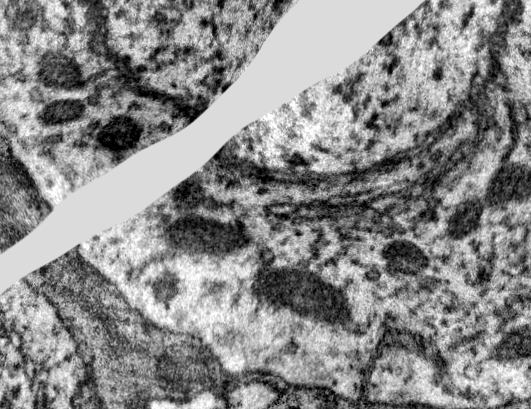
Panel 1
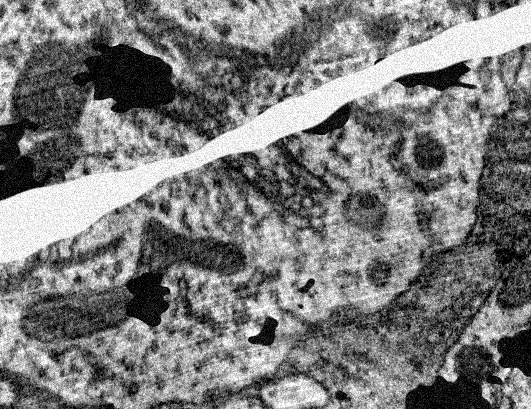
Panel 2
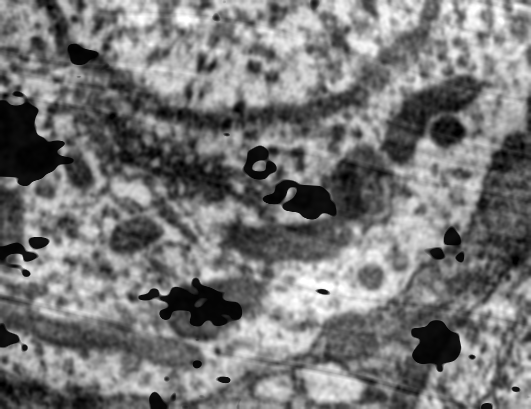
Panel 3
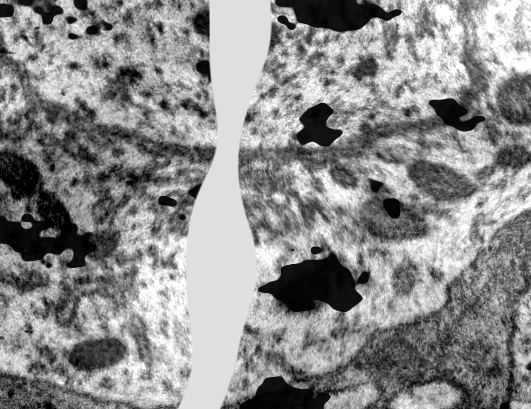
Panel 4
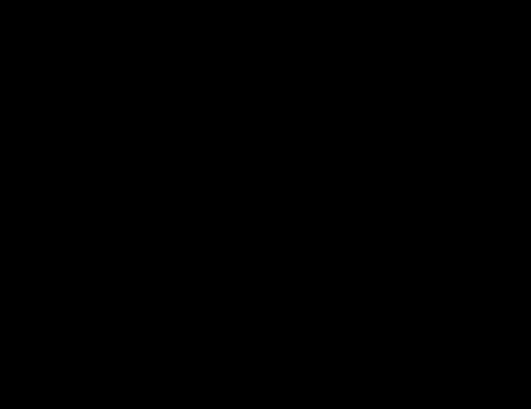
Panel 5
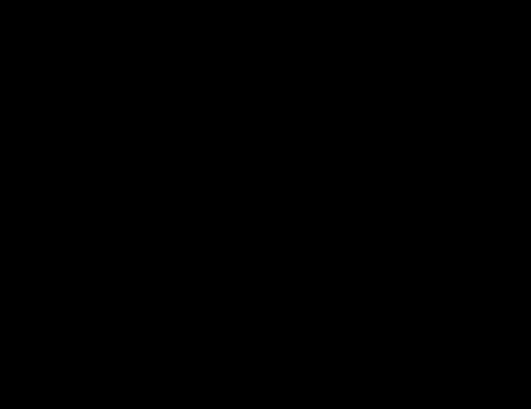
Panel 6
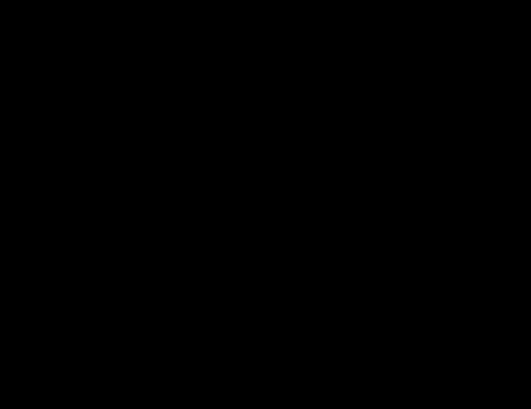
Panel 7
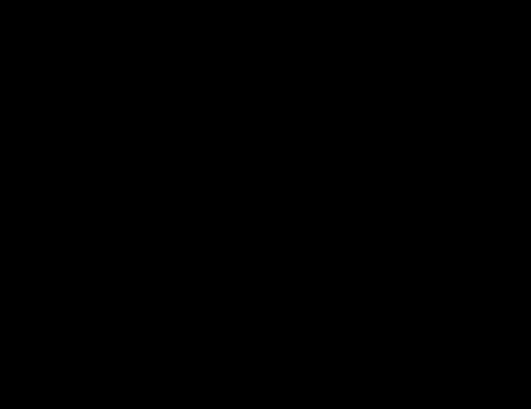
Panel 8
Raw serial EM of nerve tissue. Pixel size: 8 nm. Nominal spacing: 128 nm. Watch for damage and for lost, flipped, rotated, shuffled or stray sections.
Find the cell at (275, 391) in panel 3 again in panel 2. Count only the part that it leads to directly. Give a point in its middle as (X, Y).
(239, 408)

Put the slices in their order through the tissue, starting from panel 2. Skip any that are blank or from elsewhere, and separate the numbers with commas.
2, 3, 1, 4

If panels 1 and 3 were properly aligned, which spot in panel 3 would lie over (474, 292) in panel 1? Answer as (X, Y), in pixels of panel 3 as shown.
(54, 263)

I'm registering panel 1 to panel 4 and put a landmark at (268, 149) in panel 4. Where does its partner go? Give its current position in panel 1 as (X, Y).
(279, 186)

